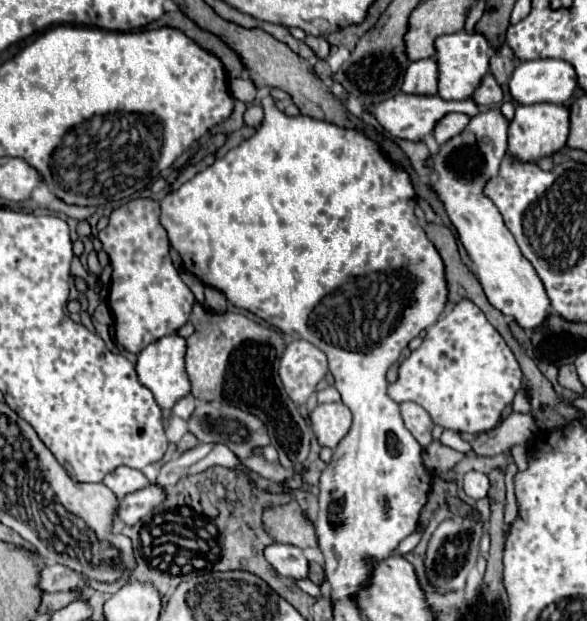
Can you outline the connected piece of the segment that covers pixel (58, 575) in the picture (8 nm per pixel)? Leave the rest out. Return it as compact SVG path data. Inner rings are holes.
M46 565L42 569L42 575L40 575L40 589L46 591L46 593L52 593L52 591L78 591L78 589L84 589L88 587L86 579L64 567L64 565Z

